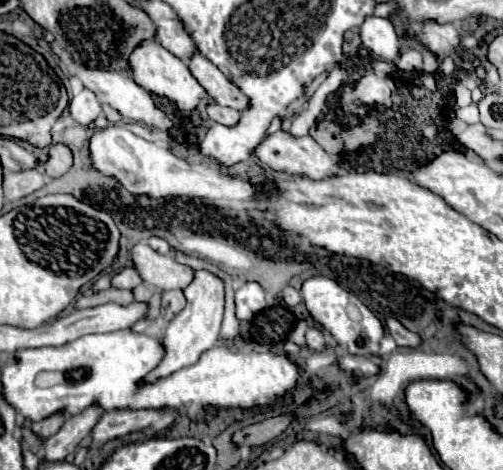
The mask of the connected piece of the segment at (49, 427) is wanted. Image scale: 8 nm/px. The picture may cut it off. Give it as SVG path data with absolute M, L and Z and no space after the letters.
M55 414L55 416L49 416L49 418L41 420L41 422L31 424L31 430L33 430L33 434L37 438L45 440L45 438L51 438L53 434L57 434L57 430L63 426L63 422L65 422L65 416L63 414Z

